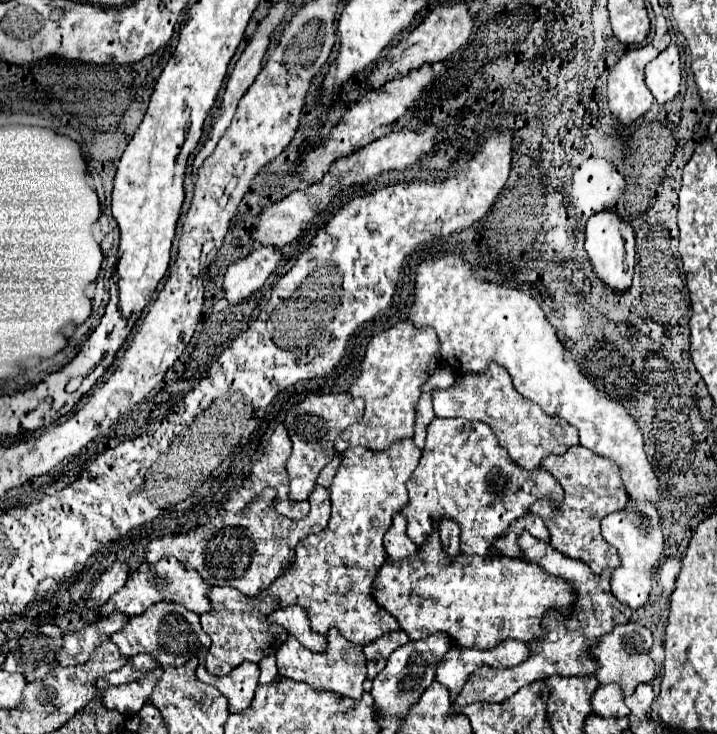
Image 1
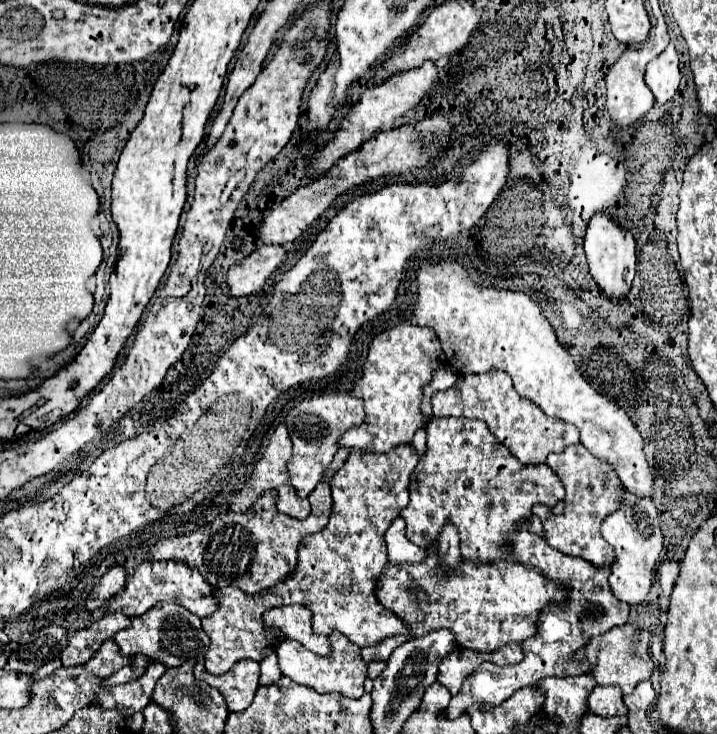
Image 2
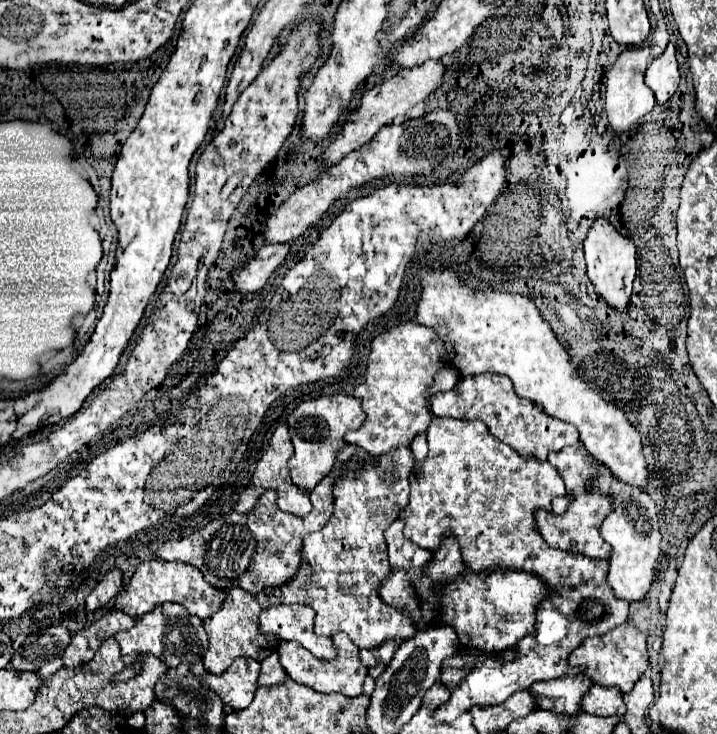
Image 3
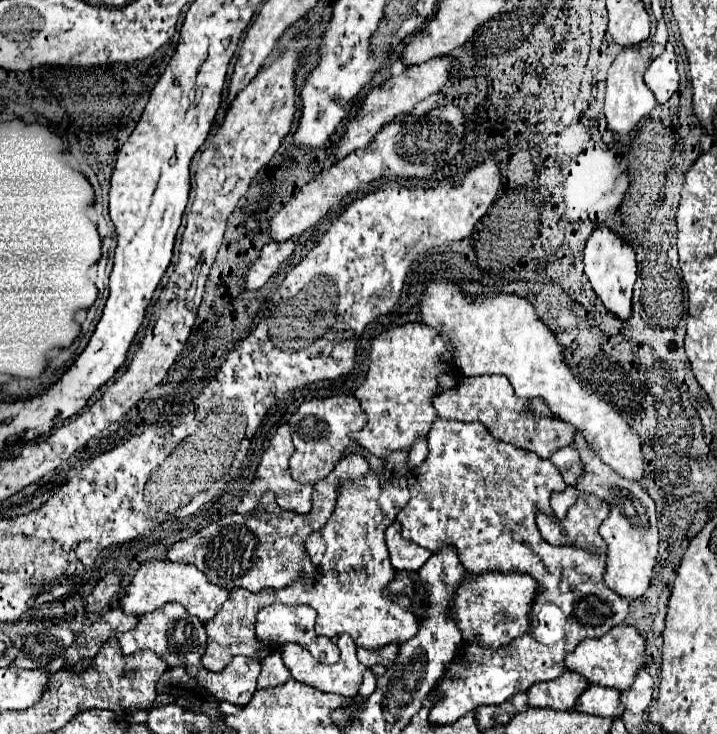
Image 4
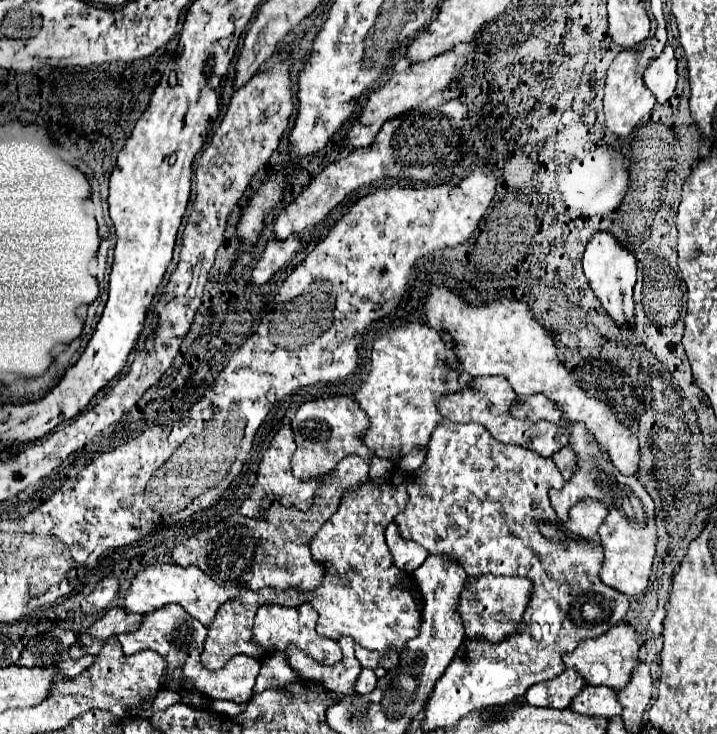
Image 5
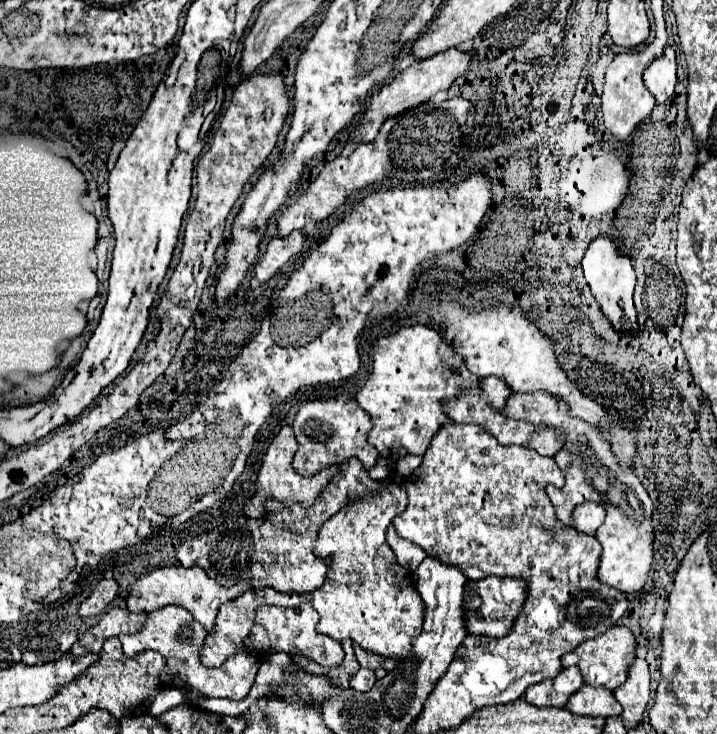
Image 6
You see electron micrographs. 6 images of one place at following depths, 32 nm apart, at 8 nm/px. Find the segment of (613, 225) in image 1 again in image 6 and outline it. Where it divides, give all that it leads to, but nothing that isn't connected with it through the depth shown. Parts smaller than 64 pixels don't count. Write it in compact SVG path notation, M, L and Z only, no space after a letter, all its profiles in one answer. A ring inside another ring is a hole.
M598 236L588 244L588 250L582 258L582 268L584 268L584 276L586 276L586 282L588 282L594 298L598 300L604 316L612 322L612 326L616 330L628 328L628 330L636 332L636 328L638 328L636 308L632 302L636 272L632 266L632 258L622 254L610 236Z

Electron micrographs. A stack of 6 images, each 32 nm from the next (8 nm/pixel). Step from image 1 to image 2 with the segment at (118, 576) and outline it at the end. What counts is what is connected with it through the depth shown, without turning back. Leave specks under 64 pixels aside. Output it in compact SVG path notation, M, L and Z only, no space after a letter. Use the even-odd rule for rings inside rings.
M114 564L104 576L102 580L92 588L88 600L86 600L86 608L88 610L96 610L96 608L102 608L104 604L108 604L108 600L120 592L120 588L124 588L124 582L126 582L126 570L118 564Z

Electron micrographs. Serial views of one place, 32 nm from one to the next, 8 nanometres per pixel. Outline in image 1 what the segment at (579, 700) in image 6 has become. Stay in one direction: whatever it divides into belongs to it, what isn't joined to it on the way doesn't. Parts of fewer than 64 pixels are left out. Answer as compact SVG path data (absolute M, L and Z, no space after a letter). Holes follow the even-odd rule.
M616 684L600 686L592 696L592 708L594 708L594 714L604 716L604 718L630 716L628 706L624 704L624 694L622 694L620 686L616 686Z

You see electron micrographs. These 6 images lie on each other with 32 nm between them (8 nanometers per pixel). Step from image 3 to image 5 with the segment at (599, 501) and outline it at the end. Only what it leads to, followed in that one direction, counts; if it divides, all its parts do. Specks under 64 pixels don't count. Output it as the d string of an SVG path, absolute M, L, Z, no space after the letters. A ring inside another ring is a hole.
M564 446L562 450L558 450L554 456L552 456L554 464L558 466L558 470L562 472L564 480L568 482L572 478L572 472L576 470L576 452L572 452L570 446ZM586 498L586 500L580 500L570 510L568 522L550 524L548 520L540 520L540 532L548 540L560 540L560 538L568 536L568 538L576 538L576 540L600 542L598 526L604 522L606 514L608 514L608 508L602 502L598 502L594 498Z

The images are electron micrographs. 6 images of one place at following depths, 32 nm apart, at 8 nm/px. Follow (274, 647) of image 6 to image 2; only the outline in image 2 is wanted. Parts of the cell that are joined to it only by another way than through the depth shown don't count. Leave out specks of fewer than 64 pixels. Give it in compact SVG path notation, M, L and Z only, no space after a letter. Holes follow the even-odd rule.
M282 606L282 608L272 608L270 612L265 612L263 622L266 628L278 628L284 632L286 638L298 640L310 652L324 656L324 652L328 652L328 638L312 632L310 618L312 618L312 612L308 612L308 608Z

